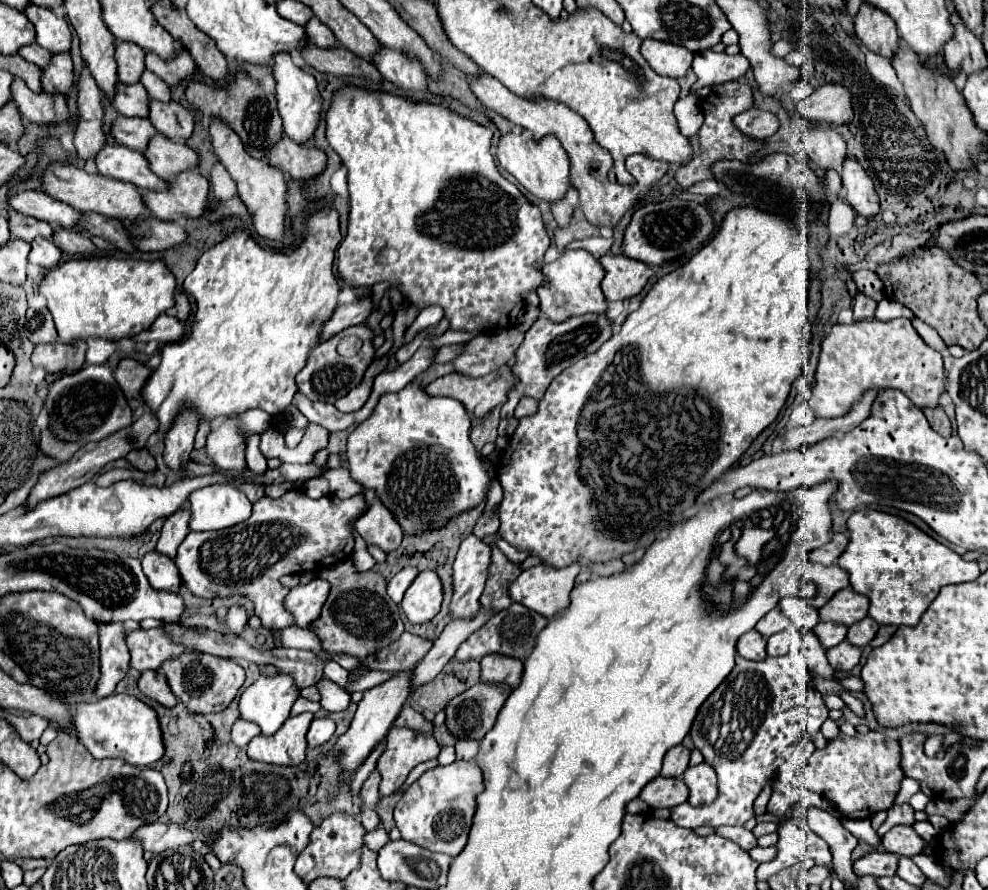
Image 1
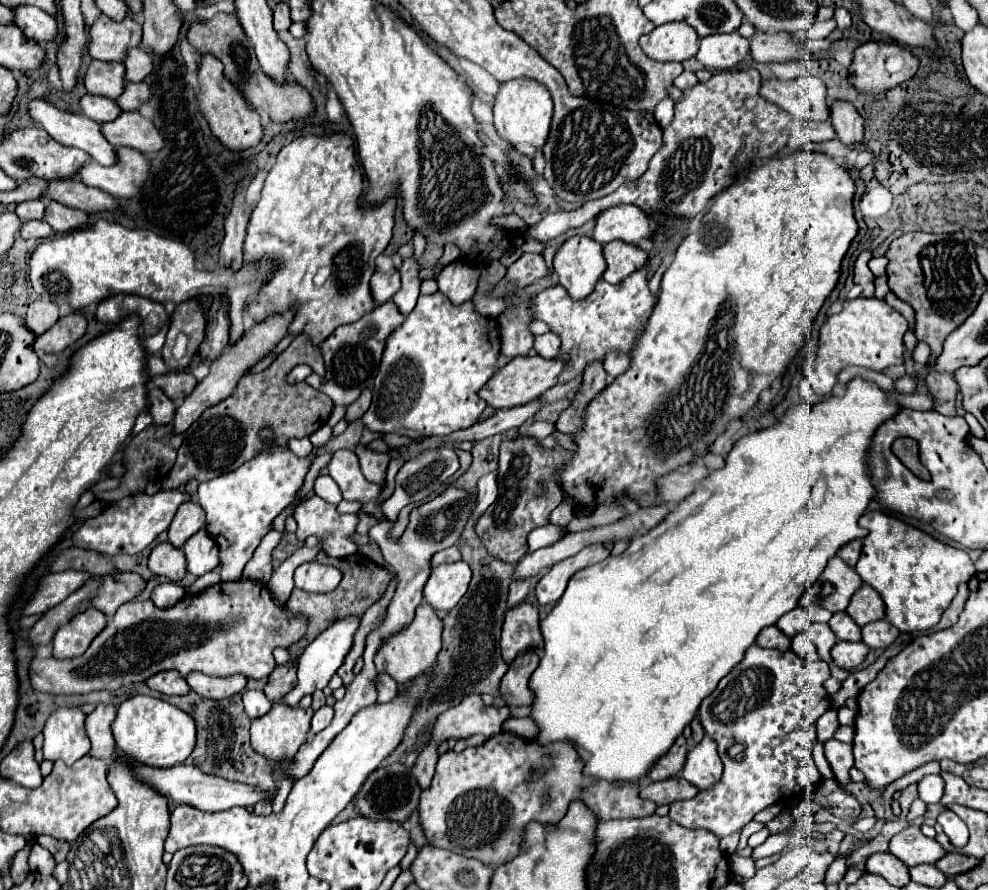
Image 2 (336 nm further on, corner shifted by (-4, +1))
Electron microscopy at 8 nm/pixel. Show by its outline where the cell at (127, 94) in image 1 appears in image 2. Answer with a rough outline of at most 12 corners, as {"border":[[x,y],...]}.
{"border":[[91,60],[83,76],[89,94],[117,98],[125,88],[121,62]]}

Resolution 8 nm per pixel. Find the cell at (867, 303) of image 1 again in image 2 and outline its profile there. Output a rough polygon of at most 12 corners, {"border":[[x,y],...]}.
{"border":[[861,252],[855,262],[855,284],[863,296],[875,292],[875,276],[867,266],[873,252]]}

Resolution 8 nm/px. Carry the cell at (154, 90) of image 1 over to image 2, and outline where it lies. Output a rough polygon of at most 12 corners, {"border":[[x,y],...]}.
{"border":[[127,50],[123,66],[127,82],[143,82],[153,70],[151,56]]}

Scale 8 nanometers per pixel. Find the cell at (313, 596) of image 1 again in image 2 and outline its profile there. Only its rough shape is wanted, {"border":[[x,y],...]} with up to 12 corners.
{"border":[[317,560],[295,570],[295,586],[329,592],[341,572]]}

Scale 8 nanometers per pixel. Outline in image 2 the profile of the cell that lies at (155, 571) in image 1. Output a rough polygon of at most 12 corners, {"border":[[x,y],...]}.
{"border":[[169,542],[157,544],[149,570],[171,582],[187,572],[183,550]]}

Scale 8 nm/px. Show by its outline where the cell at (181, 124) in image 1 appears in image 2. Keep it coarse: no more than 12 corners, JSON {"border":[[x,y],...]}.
{"border":[[127,82],[115,100],[121,110],[137,110],[149,100],[145,82]]}

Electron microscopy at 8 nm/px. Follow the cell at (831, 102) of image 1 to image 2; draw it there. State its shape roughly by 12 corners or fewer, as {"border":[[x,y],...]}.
{"border":[[865,42],[849,80],[877,94],[915,76],[919,60],[897,42]]}

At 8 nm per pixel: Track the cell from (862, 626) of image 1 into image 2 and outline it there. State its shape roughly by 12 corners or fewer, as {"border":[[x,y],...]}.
{"border":[[887,620],[861,628],[863,642],[871,648],[887,648],[899,630]]}

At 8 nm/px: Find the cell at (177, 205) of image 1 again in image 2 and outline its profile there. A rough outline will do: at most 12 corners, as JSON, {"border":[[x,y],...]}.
{"border":[[115,148],[113,166],[91,162],[77,176],[115,198],[131,198],[151,164],[133,148]]}

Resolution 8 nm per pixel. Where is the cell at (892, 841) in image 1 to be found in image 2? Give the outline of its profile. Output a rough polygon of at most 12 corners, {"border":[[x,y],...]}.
{"border":[[915,824],[891,838],[889,852],[909,868],[947,854]]}

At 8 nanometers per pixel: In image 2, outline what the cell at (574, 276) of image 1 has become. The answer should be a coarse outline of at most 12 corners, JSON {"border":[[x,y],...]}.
{"border":[[571,236],[553,270],[573,300],[593,292],[605,272],[603,246]]}

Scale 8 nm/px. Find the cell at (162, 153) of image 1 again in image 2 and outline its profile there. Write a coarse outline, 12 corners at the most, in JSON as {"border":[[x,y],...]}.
{"border":[[139,112],[101,124],[109,144],[143,154],[163,148],[159,130]]}

